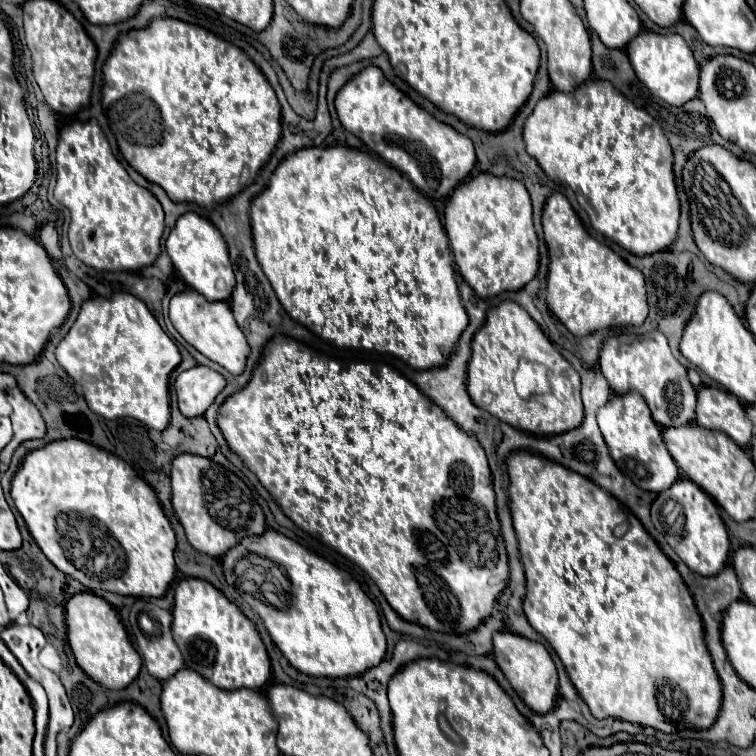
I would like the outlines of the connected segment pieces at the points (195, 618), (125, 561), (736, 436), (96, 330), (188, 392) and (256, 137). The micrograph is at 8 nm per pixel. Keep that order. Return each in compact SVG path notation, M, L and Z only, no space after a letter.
M182 579L176 587L176 603L172 609L172 635L176 645L180 647L186 667L194 669L202 677L206 677L212 685L220 689L262 689L270 679L270 659L266 653L266 647L260 639L260 633L256 631L254 623L248 621L248 617L214 585L210 585L204 579Z
M62 439L26 455L12 479L16 509L42 553L92 591L164 597L176 573L176 535L154 489L120 457L82 439Z
M700 387L698 389L698 407L696 421L704 429L714 429L730 435L740 447L748 445L752 439L752 423L746 417L740 401L722 389Z
M116 293L112 297L90 297L82 303L80 315L68 335L56 347L56 359L60 367L76 381L84 383L84 399L88 407L106 417L132 417L144 425L164 431L170 423L170 405L168 405L168 375L180 363L180 351L172 339L162 331L158 321L152 317L144 301L130 293Z
M192 367L176 377L178 407L184 417L200 417L224 389L226 379L210 367Z
M170 17L154 19L146 29L128 31L126 35L122 35L118 39L112 55L108 57L108 61L102 67L102 73L104 73L102 107L104 107L108 123L116 131L116 141L118 141L120 153L142 177L160 185L172 201L188 201L188 203L196 203L196 205L206 207L206 209L212 209L220 203L226 203L230 197L238 195L242 189L254 181L260 167L270 159L276 143L282 137L280 103L276 99L274 89L270 87L270 83L262 75L262 71L252 63L252 59L248 59L248 55L242 49L224 41L222 37L216 37L214 33L206 31L204 27L190 25L190 23L184 23L184 21L178 21L178 19L170 19Z

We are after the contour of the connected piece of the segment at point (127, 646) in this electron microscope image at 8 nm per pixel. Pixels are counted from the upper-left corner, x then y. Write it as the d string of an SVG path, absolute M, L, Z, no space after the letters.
M88 591L76 593L66 603L66 625L68 643L72 647L76 663L90 679L108 689L124 689L136 679L142 659L132 647L118 613L110 603Z

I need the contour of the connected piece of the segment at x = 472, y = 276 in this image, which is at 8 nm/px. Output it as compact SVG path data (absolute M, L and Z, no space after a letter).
M480 173L456 187L444 209L444 229L460 275L482 299L502 291L520 291L538 273L532 201L524 183L516 179Z

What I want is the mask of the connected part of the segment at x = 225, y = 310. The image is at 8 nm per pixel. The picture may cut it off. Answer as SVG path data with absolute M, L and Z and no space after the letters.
M182 291L176 293L170 299L170 309L168 309L170 321L174 325L174 329L194 347L198 349L202 355L206 355L210 361L222 365L226 371L230 371L232 375L240 375L244 371L246 359L248 359L248 341L244 339L244 333L240 331L238 323L232 317L232 309L226 301L216 301L210 303L206 301L198 291Z

